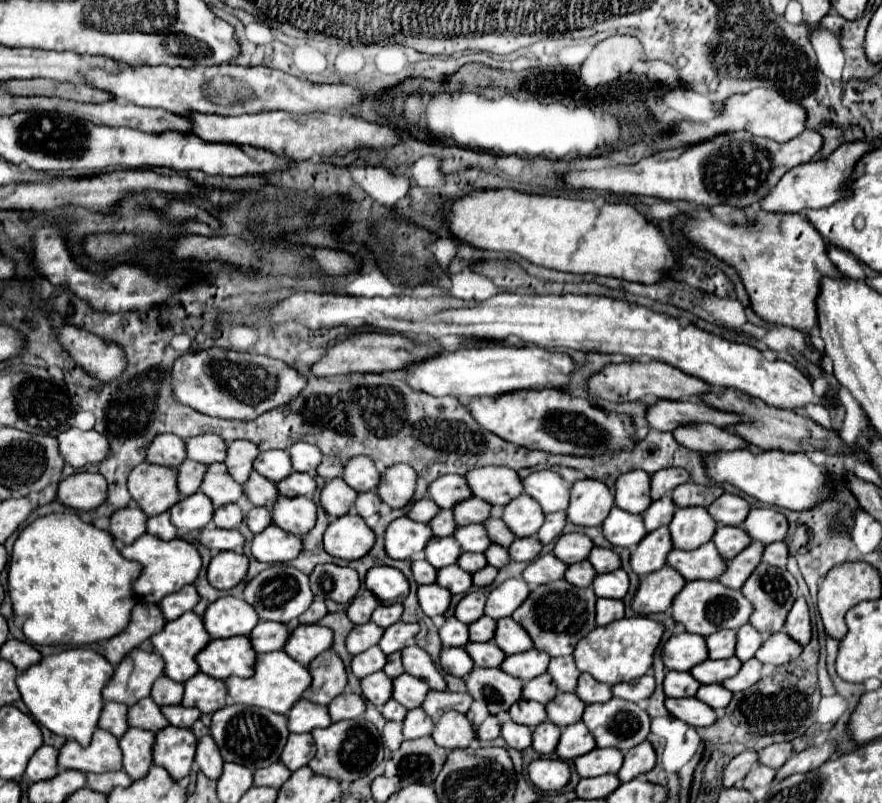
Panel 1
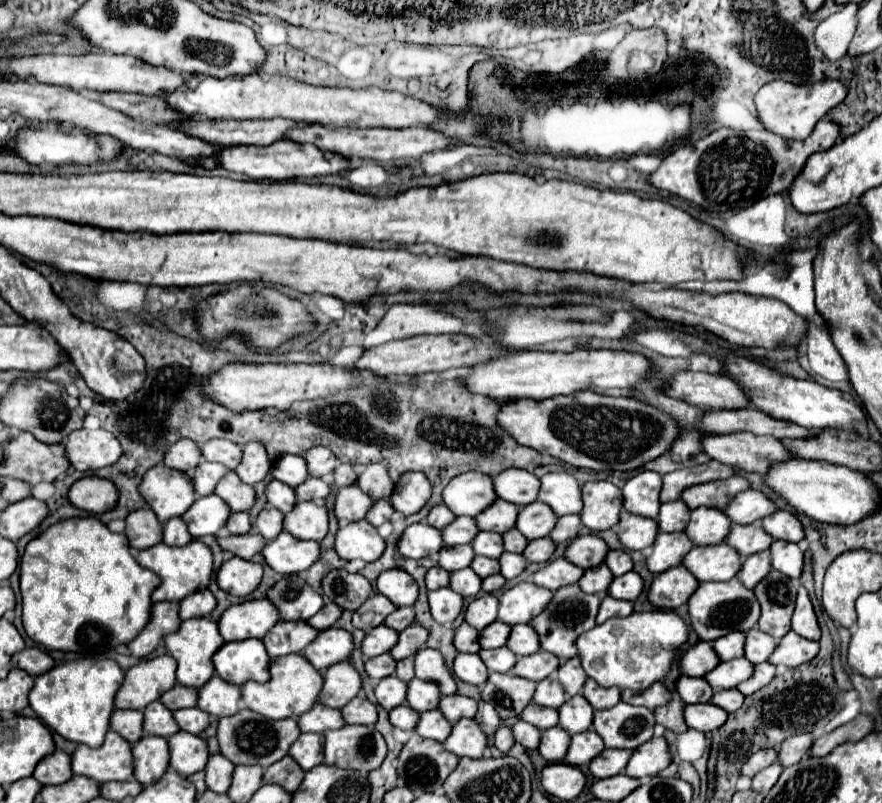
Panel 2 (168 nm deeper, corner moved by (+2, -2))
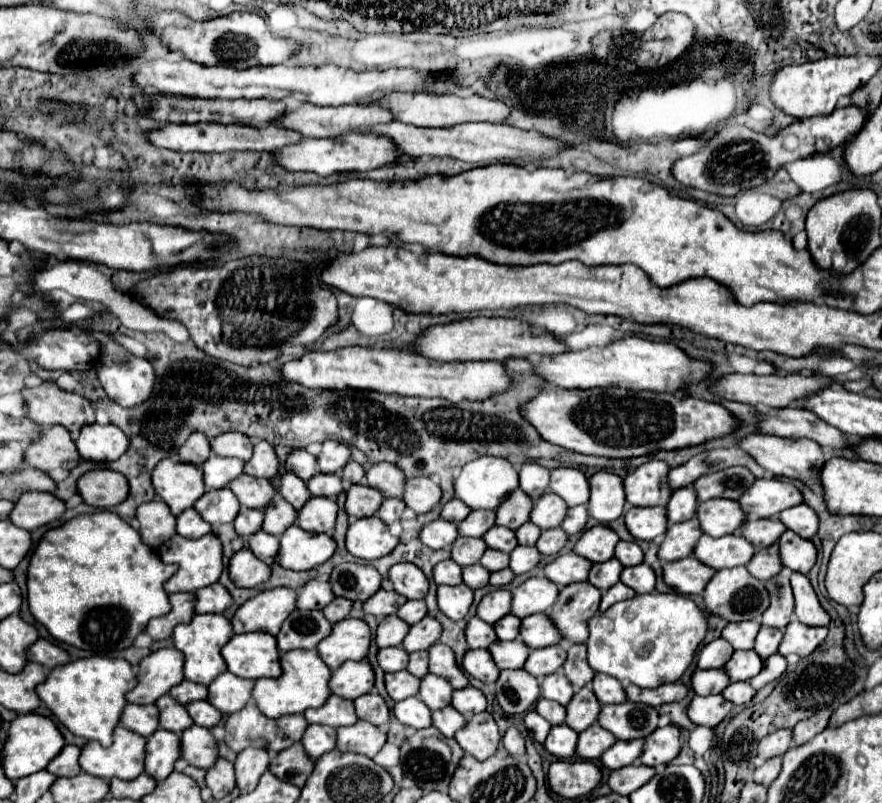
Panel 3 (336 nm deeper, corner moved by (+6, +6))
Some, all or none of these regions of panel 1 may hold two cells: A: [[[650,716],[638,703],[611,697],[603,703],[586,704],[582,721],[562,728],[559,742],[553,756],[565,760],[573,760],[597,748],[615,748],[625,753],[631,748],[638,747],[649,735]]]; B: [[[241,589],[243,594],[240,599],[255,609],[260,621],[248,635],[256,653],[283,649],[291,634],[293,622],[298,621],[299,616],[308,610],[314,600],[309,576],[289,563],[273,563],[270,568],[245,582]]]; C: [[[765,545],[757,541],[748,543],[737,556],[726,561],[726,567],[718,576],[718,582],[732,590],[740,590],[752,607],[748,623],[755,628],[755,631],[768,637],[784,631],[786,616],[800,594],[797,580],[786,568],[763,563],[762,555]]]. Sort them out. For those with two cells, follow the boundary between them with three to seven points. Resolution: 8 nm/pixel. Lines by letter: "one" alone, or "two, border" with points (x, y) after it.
A: two, border (582, 721), (590, 734), (596, 746)
B: two, border (260, 621), (271, 620), (286, 624), (289, 622), (291, 624)
C: two, border (762, 561), (752, 570), (742, 583), (740, 589)

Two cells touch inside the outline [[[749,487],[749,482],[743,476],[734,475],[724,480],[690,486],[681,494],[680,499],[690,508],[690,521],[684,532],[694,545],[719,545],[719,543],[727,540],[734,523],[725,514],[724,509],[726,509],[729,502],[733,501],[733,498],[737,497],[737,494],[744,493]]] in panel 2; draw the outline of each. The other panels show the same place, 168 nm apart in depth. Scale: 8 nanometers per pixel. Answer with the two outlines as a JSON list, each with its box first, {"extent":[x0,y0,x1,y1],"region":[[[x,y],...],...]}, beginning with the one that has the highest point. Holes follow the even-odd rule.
[{"extent":[680,475,749,511],"region":[[[734,475],[724,480],[690,486],[681,494],[680,499],[690,510],[696,510],[699,506],[708,506],[724,511],[737,494],[744,493],[749,487],[749,482],[743,476]]]},{"extent":[685,506,734,546],"region":[[[699,506],[690,510],[690,521],[685,527],[685,534],[696,546],[710,546],[727,540],[734,526],[724,511],[708,506]]]}]

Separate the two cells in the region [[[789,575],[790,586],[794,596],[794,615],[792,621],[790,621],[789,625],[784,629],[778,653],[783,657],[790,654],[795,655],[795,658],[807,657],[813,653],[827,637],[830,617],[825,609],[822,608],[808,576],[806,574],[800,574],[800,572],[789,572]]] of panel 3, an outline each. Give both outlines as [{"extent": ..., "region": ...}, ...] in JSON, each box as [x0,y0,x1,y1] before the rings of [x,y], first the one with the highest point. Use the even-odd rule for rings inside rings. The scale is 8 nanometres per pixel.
[{"extent":[789,572,829,627],"region":[[[789,572],[790,586],[794,596],[794,615],[805,626],[828,627],[829,614],[822,608],[810,579],[800,572]]]},{"extent":[778,618,828,658],"region":[[[793,618],[784,629],[778,653],[783,657],[790,654],[795,655],[795,658],[807,657],[824,642],[827,634],[828,627],[805,626]]]}]

